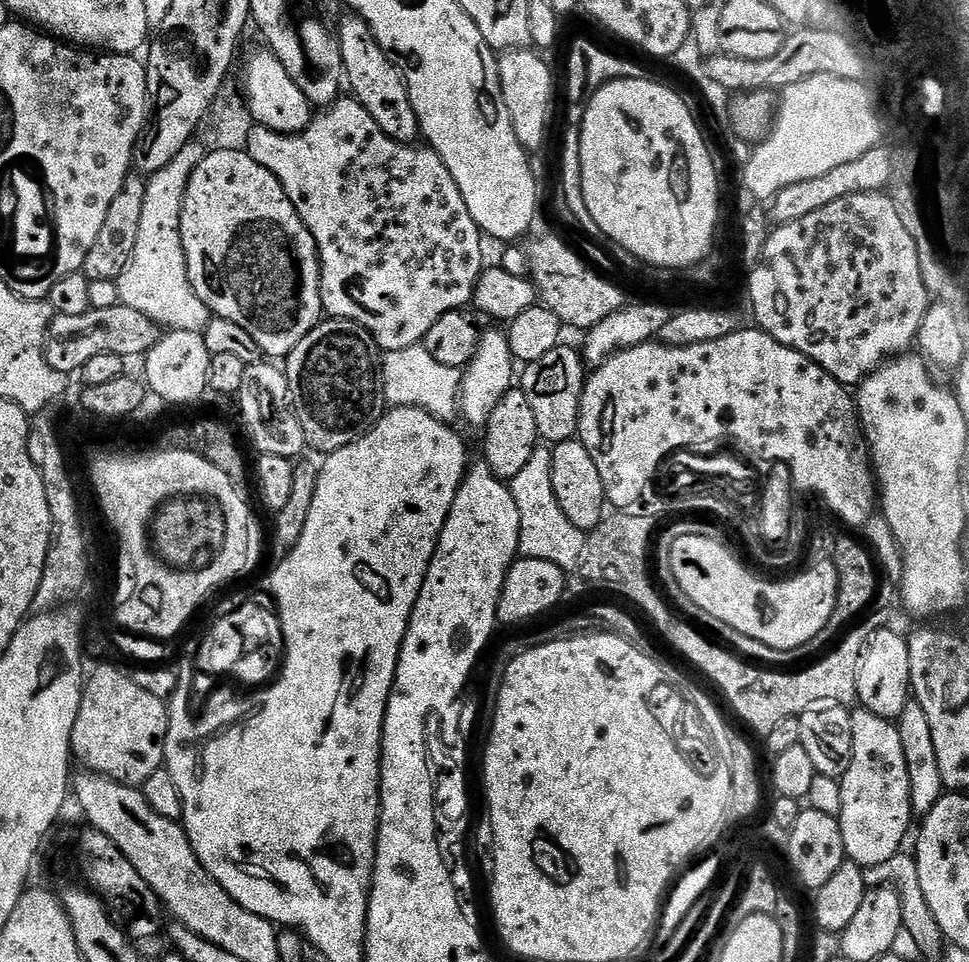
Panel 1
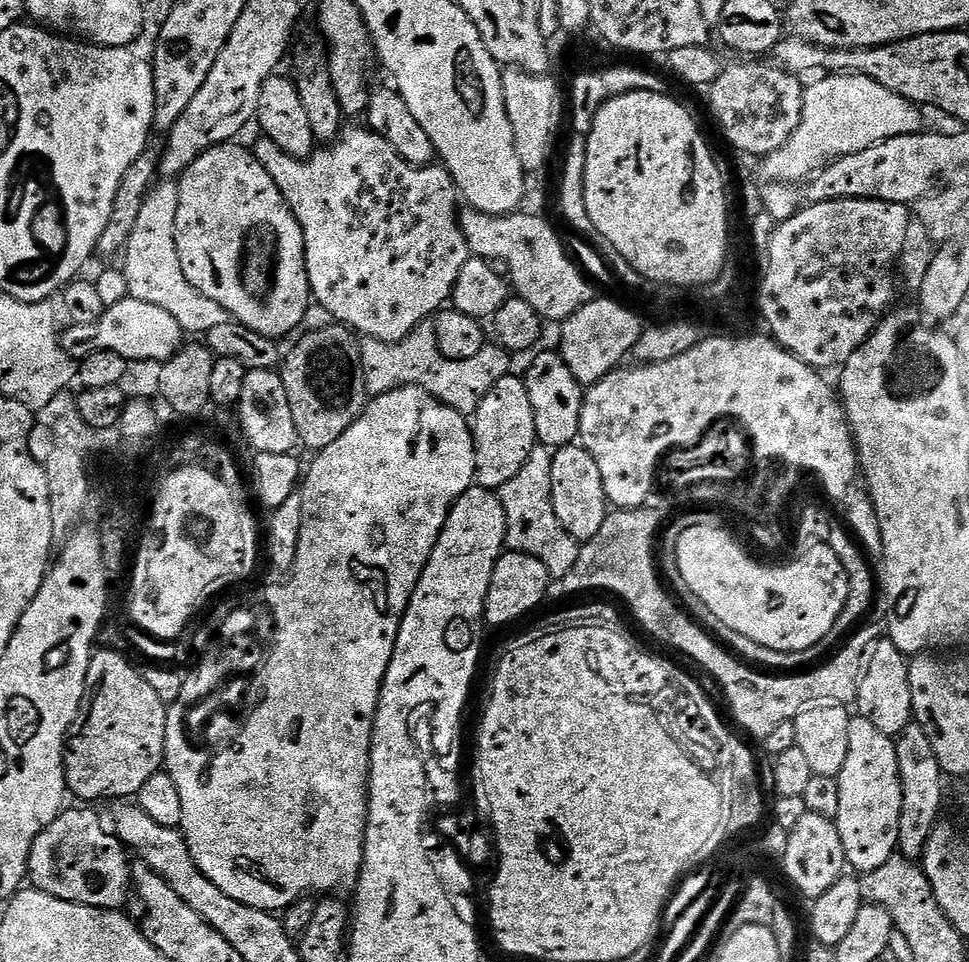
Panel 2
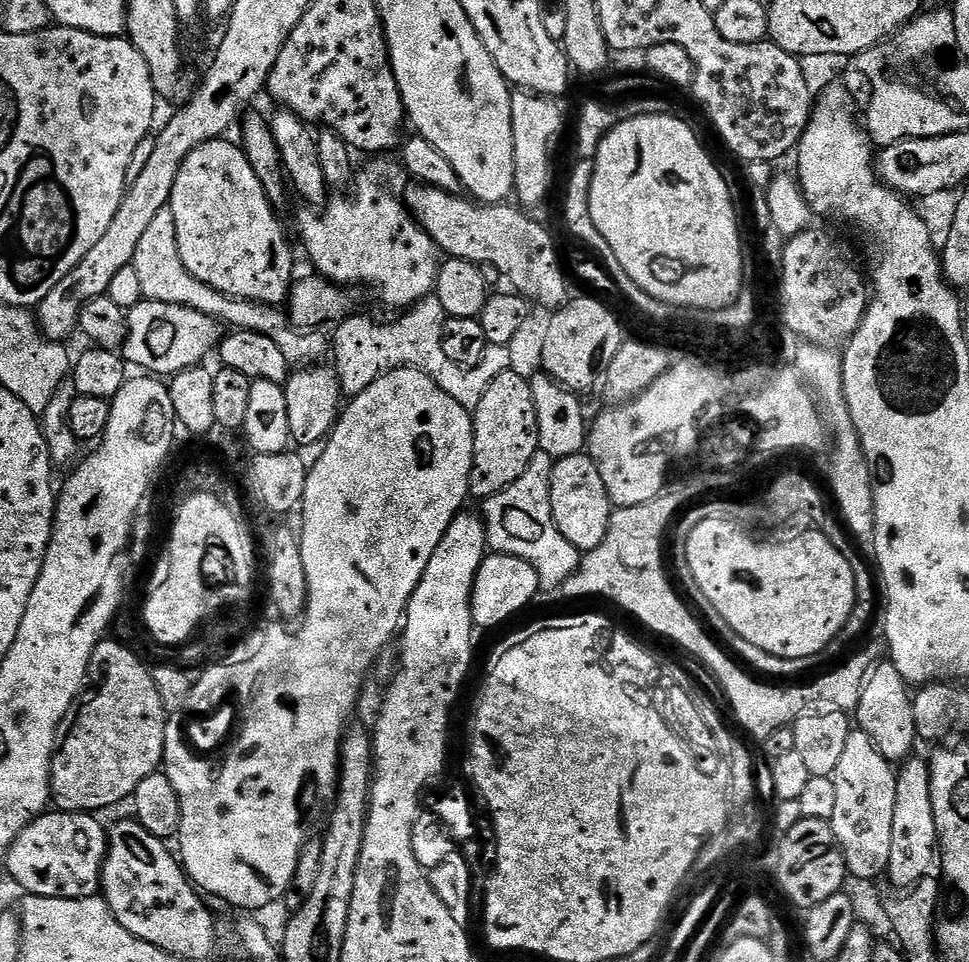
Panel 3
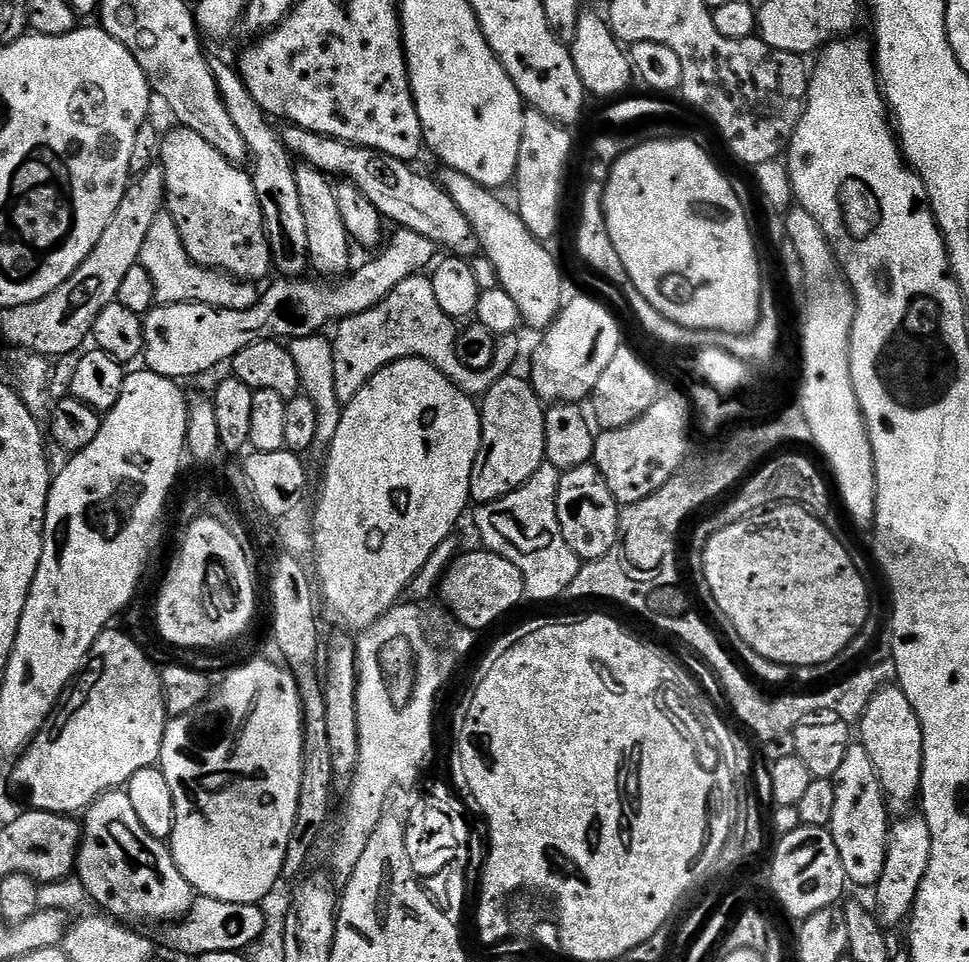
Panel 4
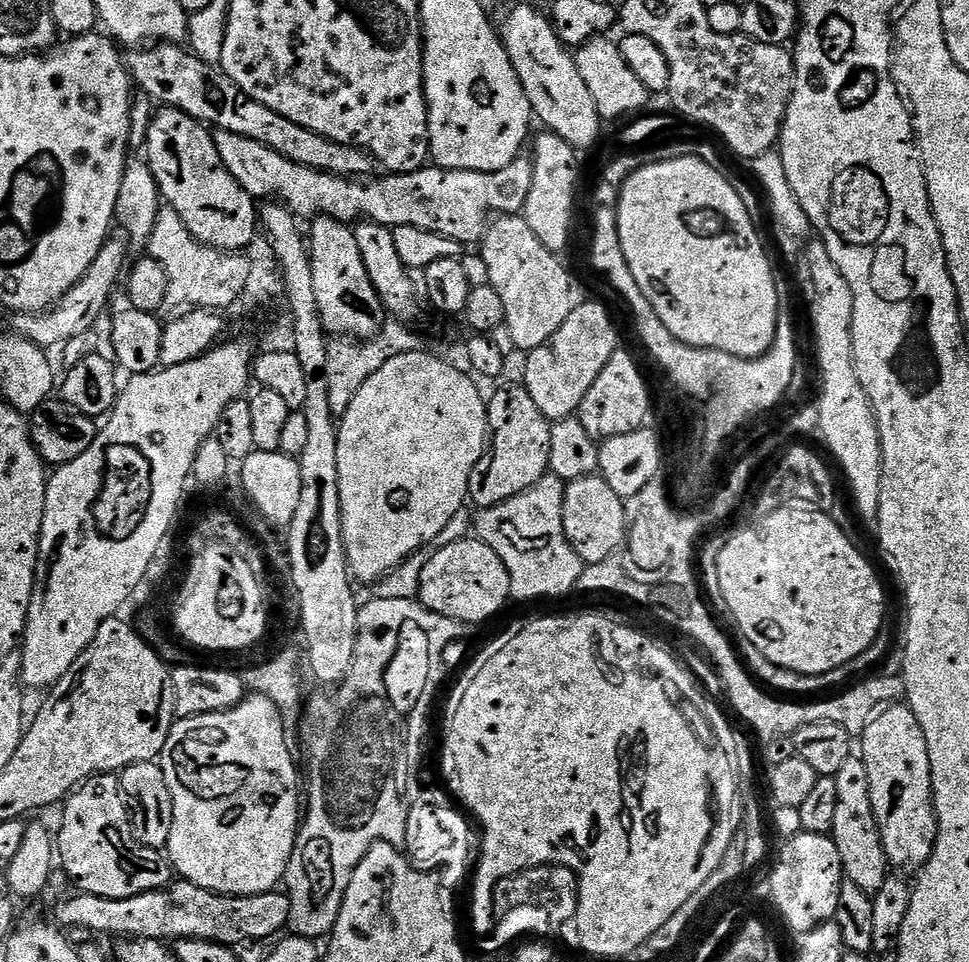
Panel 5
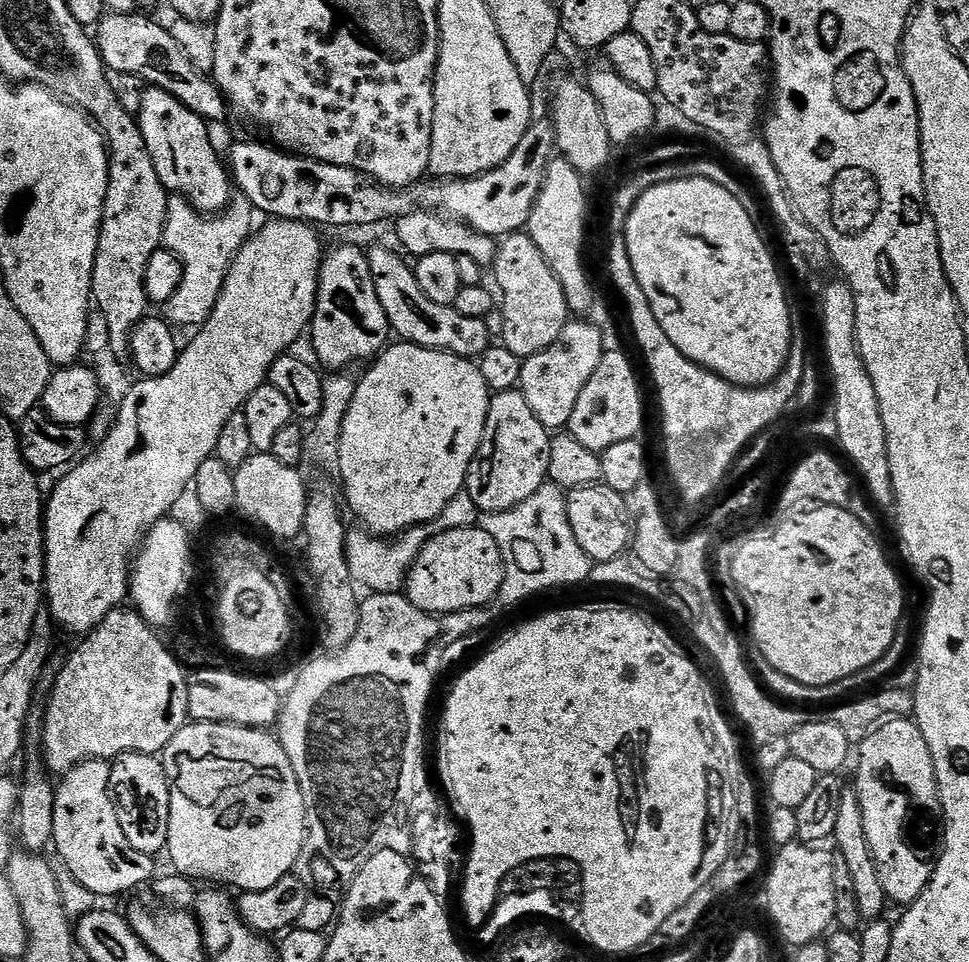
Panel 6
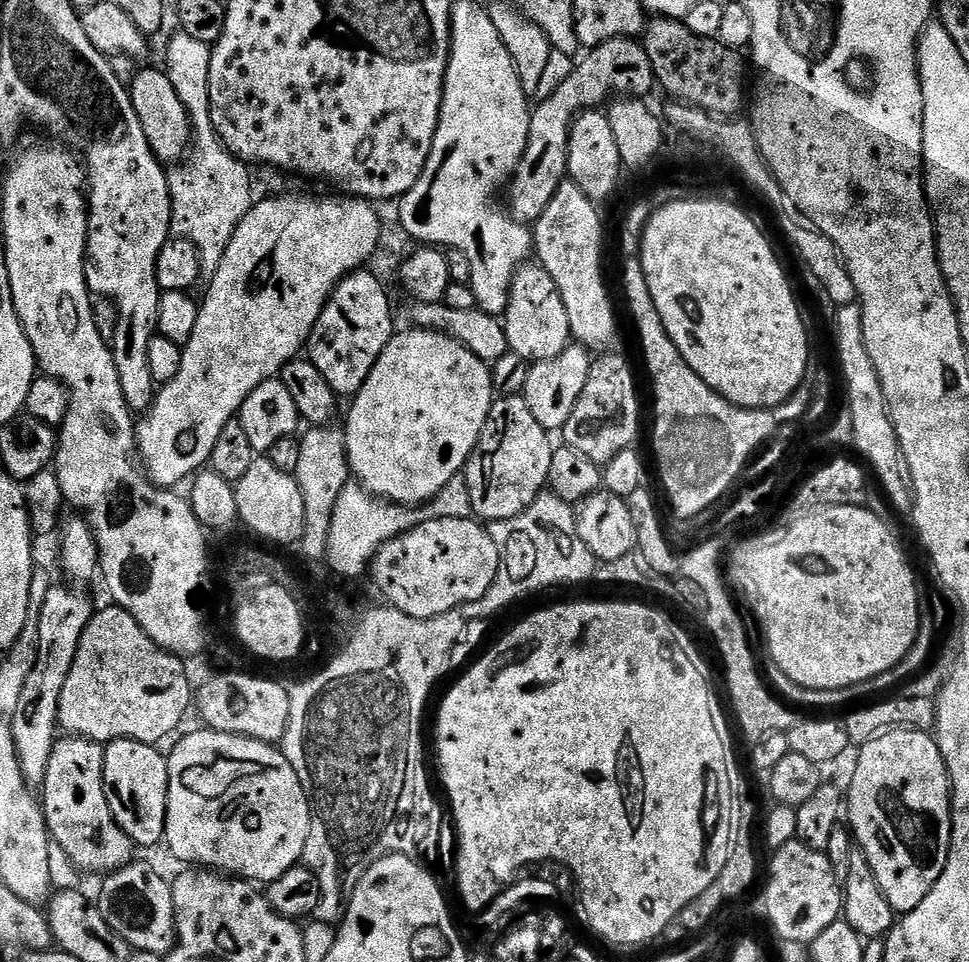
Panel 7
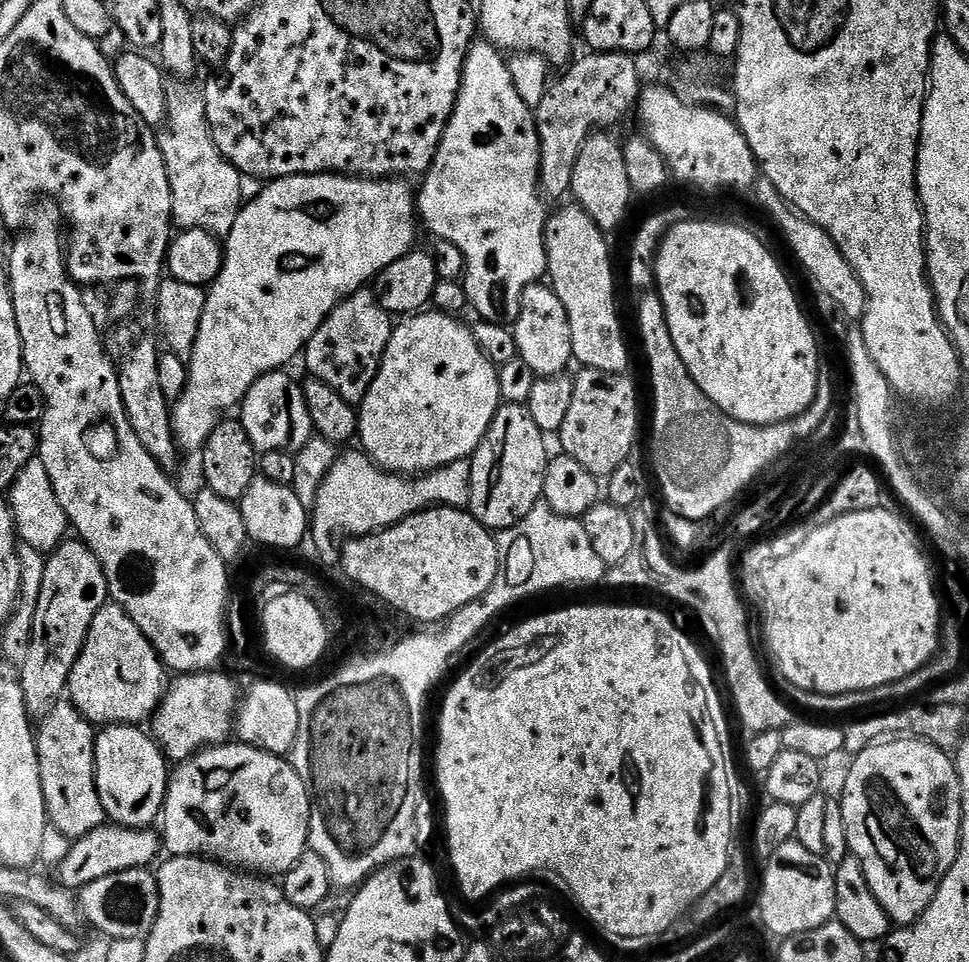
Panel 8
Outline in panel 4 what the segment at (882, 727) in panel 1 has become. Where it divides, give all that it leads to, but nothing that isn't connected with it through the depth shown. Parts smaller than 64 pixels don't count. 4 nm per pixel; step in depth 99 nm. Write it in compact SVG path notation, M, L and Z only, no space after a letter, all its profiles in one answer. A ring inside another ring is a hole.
M853 742L848 745L846 759L842 766L838 766L838 774L831 781L834 786L834 818L830 831L834 846L838 846L849 885L875 888L882 878L882 866L886 866L890 813L874 762L870 762L870 754L866 754L863 744Z

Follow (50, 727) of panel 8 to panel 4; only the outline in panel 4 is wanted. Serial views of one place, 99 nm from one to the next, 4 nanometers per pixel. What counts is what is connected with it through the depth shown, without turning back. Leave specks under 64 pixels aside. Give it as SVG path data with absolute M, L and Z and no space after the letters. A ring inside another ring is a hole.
M127 791L107 792L98 797L82 813L82 835L76 854L75 875L84 887L87 899L101 904L103 911L112 918L129 916L132 920L160 920L179 918L192 909L194 889L182 878L172 857L171 847L165 841L154 838L142 826L134 805L130 803Z

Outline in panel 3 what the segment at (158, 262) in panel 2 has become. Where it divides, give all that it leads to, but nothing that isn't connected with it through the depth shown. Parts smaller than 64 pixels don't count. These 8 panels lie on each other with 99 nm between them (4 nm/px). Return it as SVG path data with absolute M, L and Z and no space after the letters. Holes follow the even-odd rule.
M171 207L162 209L154 218L154 222L147 227L146 234L139 239L132 265L134 270L138 270L138 278L142 281L144 299L170 302L174 306L186 306L190 310L198 310L198 314L206 314L221 321L232 330L266 334L266 338L271 338L282 350L282 355L286 357L286 362L290 366L316 366L323 361L320 359L324 355L326 357L329 355L330 336L327 331L295 328L279 307L239 300L206 286L206 282L198 282L198 278L194 278L194 274L190 274L190 270L182 266L182 258L178 254L178 238L174 234L174 214Z

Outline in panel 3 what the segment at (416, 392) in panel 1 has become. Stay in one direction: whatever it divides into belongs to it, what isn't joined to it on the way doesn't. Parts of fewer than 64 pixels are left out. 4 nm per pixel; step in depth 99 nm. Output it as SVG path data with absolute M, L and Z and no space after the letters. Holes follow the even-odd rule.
M434 294L417 304L413 304L397 320L389 324L383 324L380 320L371 320L368 316L353 314L335 325L336 336L331 337L330 352L336 361L334 367L340 378L340 388L345 397L351 398L362 394L366 386L373 384L378 378L382 378L387 372L393 372L399 368L417 368L422 370L458 406L474 410L478 402L482 402L482 394L490 387L490 382L498 378L498 374L509 371L513 367L511 347L503 344L494 344L490 348L490 362L485 362L466 369L458 366L458 362L450 362L446 358L446 350L442 348L442 334L444 333L444 322L446 313L442 302Z

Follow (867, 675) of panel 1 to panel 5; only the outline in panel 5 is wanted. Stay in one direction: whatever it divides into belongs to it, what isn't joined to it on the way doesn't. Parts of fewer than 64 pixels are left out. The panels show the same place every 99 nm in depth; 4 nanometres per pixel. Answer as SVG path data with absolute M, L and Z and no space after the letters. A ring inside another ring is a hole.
M903 703L881 710L873 715L864 735L859 737L858 748L870 782L870 806L874 806L878 834L889 865L896 870L923 868L936 845L936 807L932 801L926 734L922 734L918 718L914 718L911 708Z

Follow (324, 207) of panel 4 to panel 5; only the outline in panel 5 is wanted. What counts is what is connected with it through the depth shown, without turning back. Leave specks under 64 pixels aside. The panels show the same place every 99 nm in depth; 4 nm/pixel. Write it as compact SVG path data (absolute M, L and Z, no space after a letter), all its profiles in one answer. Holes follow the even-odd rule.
M329 216L315 217L311 224L312 237L307 237L306 249L312 264L318 314L326 332L333 337L350 336L353 340L369 340L371 336L377 336L386 323L386 313L370 282L370 274L366 274L355 231Z

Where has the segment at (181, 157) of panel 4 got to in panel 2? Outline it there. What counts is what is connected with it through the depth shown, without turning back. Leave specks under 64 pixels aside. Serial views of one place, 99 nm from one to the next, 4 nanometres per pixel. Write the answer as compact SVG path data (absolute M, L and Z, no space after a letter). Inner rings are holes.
M229 142L207 149L192 165L179 177L180 193L178 194L178 210L174 218L174 238L178 246L178 262L182 262L182 274L186 274L186 282L194 286L206 298L214 298L222 310L226 310L231 319L236 323L246 326L250 330L258 330L258 334L269 336L274 341L279 341L280 336L288 336L304 320L308 312L308 304L313 303L312 287L306 274L306 246L302 238L302 226L298 226L298 218L290 210L286 198L282 198L282 190L274 186L274 178L266 174L262 162L258 162L255 151L239 148L239 143Z

